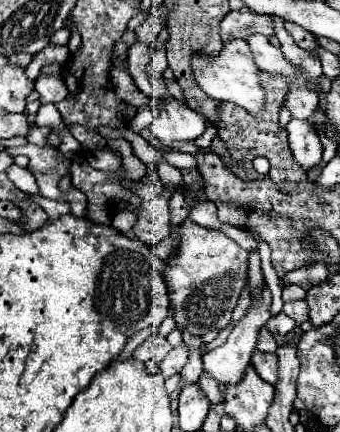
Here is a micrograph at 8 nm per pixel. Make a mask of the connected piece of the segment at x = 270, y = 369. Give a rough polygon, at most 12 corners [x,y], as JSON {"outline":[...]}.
{"outline":[[255,351],[253,367],[271,385],[277,383],[277,355]]}

